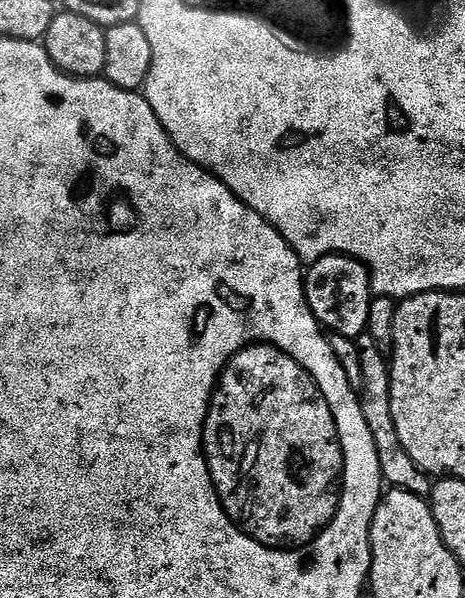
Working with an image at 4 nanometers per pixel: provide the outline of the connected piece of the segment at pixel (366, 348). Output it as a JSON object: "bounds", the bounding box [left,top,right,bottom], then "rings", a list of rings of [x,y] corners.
{"bounds":[356,331,434,498],"rings":[[[368,331],[356,338],[359,351],[359,363],[363,363],[363,387],[359,391],[359,400],[363,419],[367,419],[367,427],[371,427],[371,435],[375,439],[375,451],[379,455],[381,479],[386,486],[402,489],[416,497],[428,498],[433,491],[434,478],[419,468],[415,459],[407,455],[407,447],[399,439],[399,431],[395,431],[395,418],[391,415],[391,375],[389,374],[390,358],[371,339]]]}

